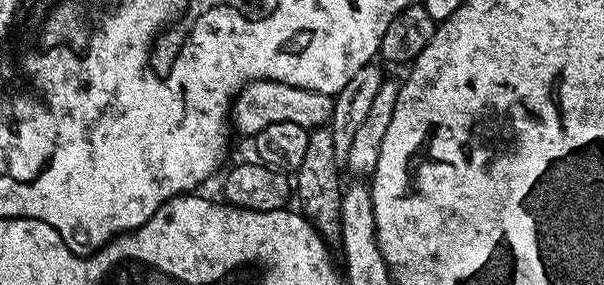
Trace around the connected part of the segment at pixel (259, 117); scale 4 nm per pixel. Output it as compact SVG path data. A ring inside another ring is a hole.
M248 82L231 107L231 122L241 134L255 136L267 128L267 124L290 122L311 131L314 127L324 127L333 116L333 98L323 92L310 90L308 86L288 86L282 82Z

